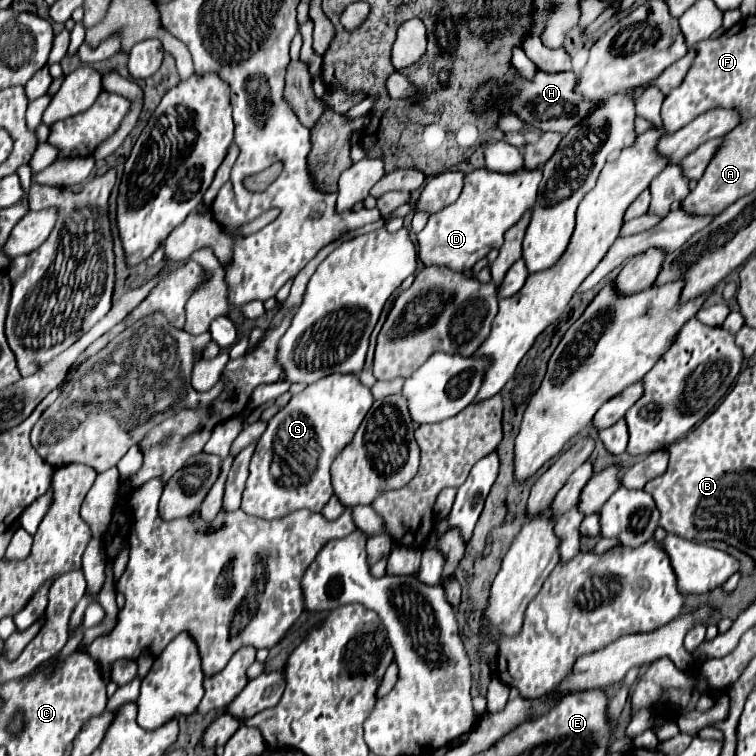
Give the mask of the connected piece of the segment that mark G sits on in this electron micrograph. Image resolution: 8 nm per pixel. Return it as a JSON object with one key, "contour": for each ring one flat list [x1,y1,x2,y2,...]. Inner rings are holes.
{"contour":[[334,373,334,377,322,377,322,381,316,381,314,385,306,385,306,389,304,389,302,393,294,395,294,397,288,401,288,405,282,407,282,409,268,421,266,431,264,431,262,437,258,439,254,457,252,457,252,461,250,461,250,475,248,475,248,481,246,481,244,495,242,495,242,509,244,509,248,515,256,515,256,517,262,517,262,519,278,519,278,517,288,515,288,513,292,513,292,511,296,511,296,509,302,509,302,507,306,507,306,509,310,509,310,511,322,511,322,507,328,503,328,499,330,499,332,493,334,493,334,489,332,489,332,485,330,485,330,465,332,465,334,457,352,441,356,429,360,427,364,415,368,413,368,409,370,409,370,405,372,405,372,401,374,401,372,391,360,383,358,375,352,375,352,373,346,373,346,375]]}

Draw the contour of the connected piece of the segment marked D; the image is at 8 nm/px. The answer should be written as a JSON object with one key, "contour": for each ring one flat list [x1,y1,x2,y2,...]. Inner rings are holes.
{"contour":[[474,169,464,177,464,189,460,197,448,205,446,209,432,213,426,227,418,233,418,257,422,259,424,265,446,265,452,271,470,271,474,263,482,257,488,255,490,249,500,249,504,241,504,231,512,227,526,209,530,209,536,201,536,191,538,183,542,179,540,169,518,169,514,173,496,173,490,169]]}

